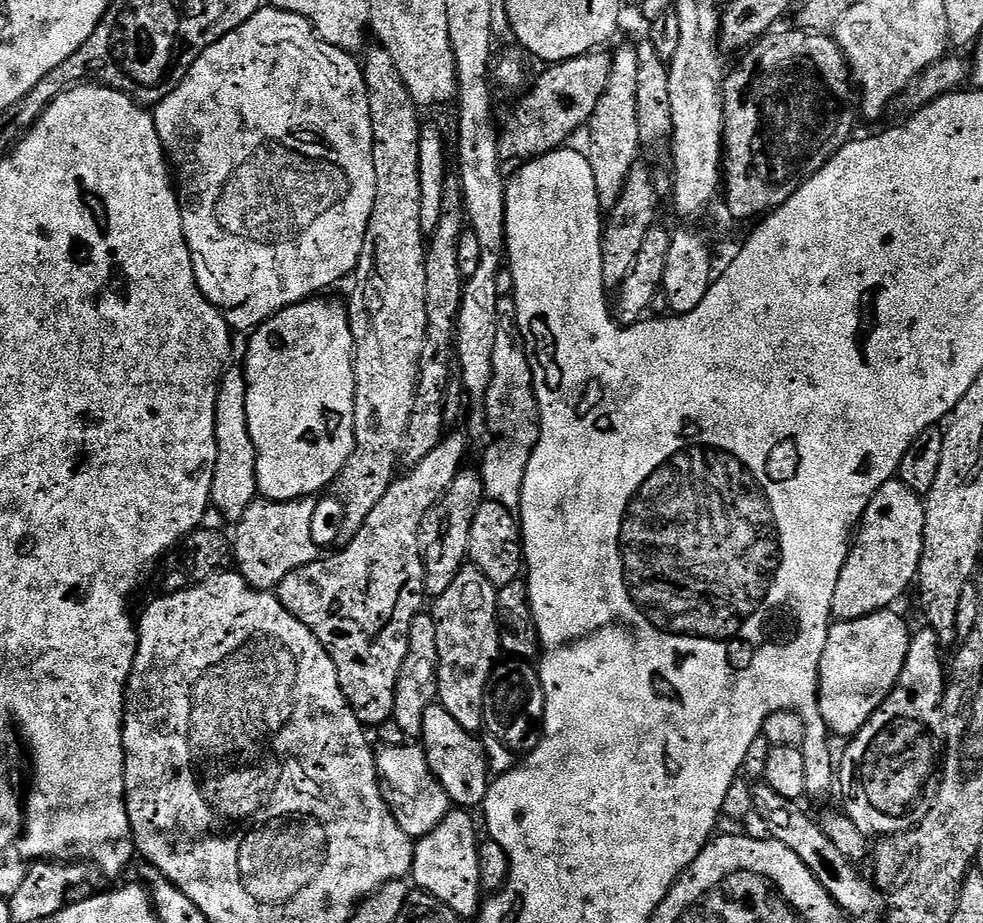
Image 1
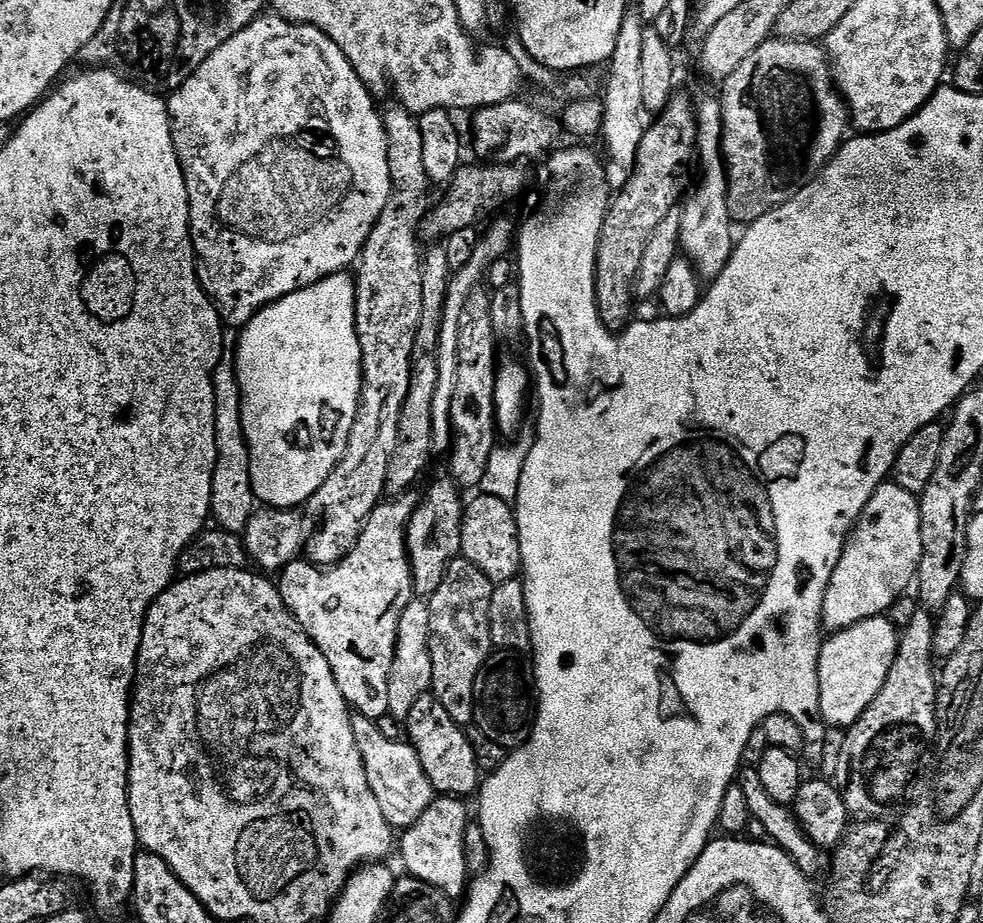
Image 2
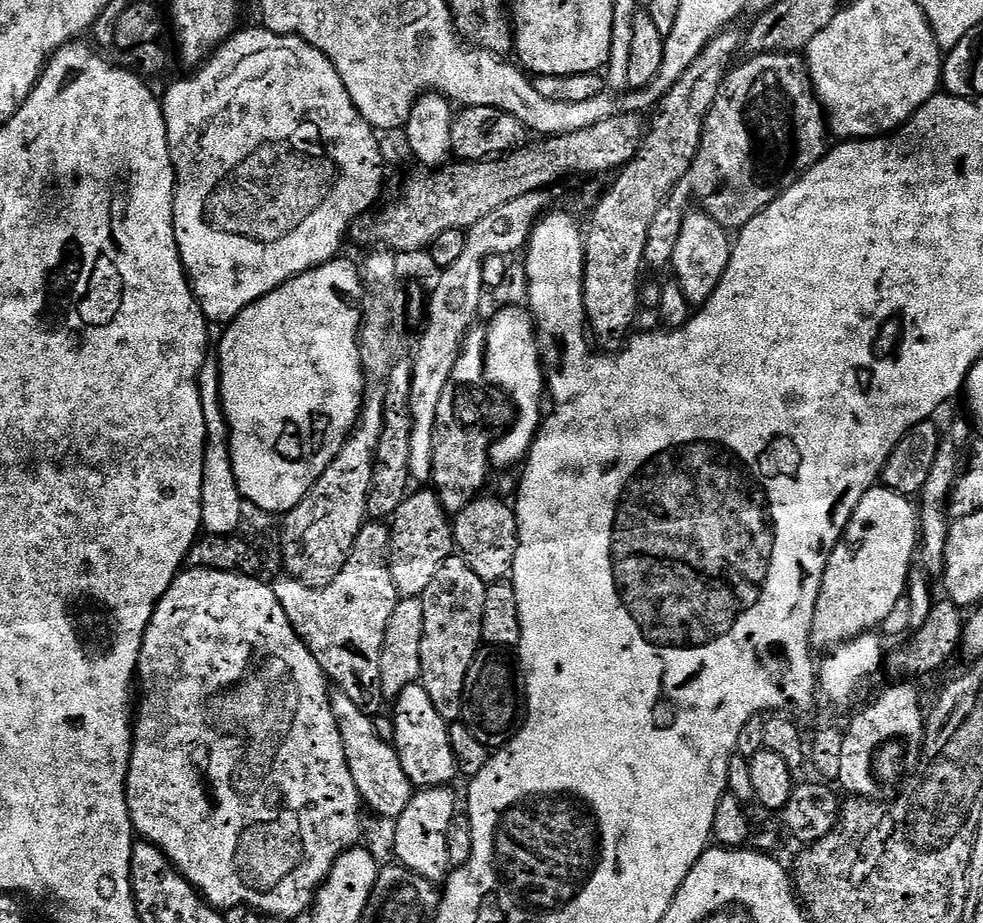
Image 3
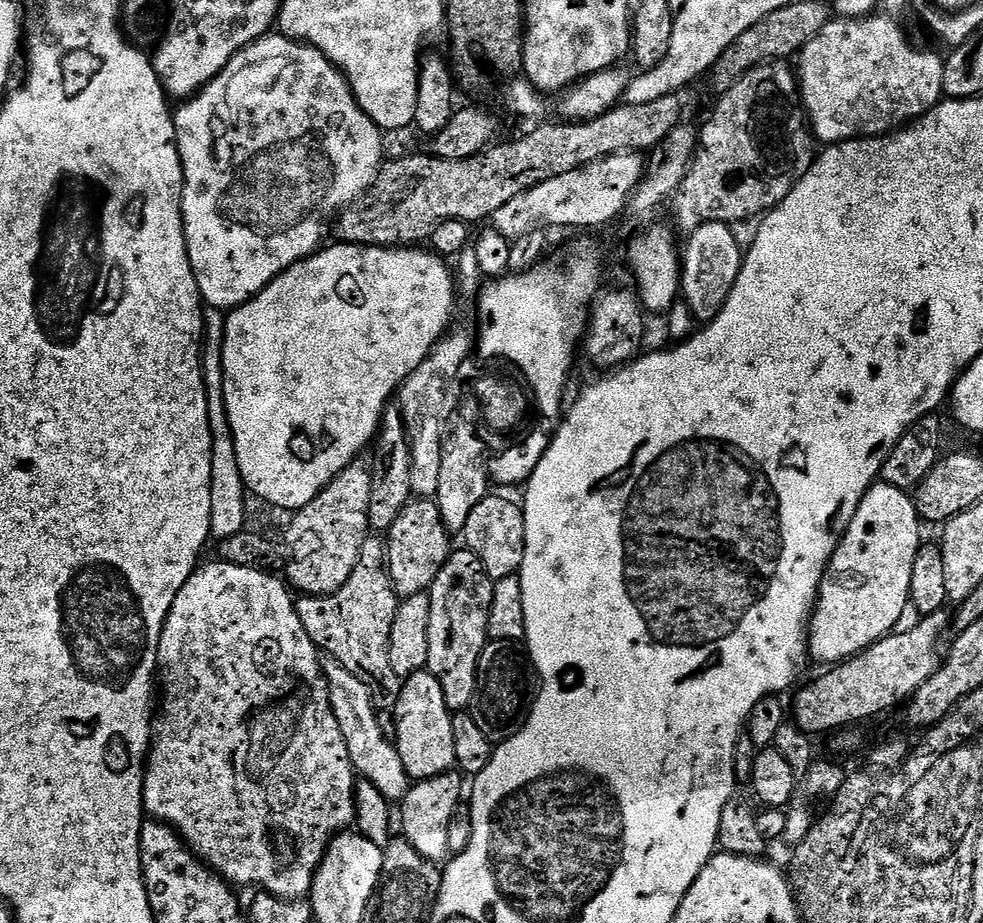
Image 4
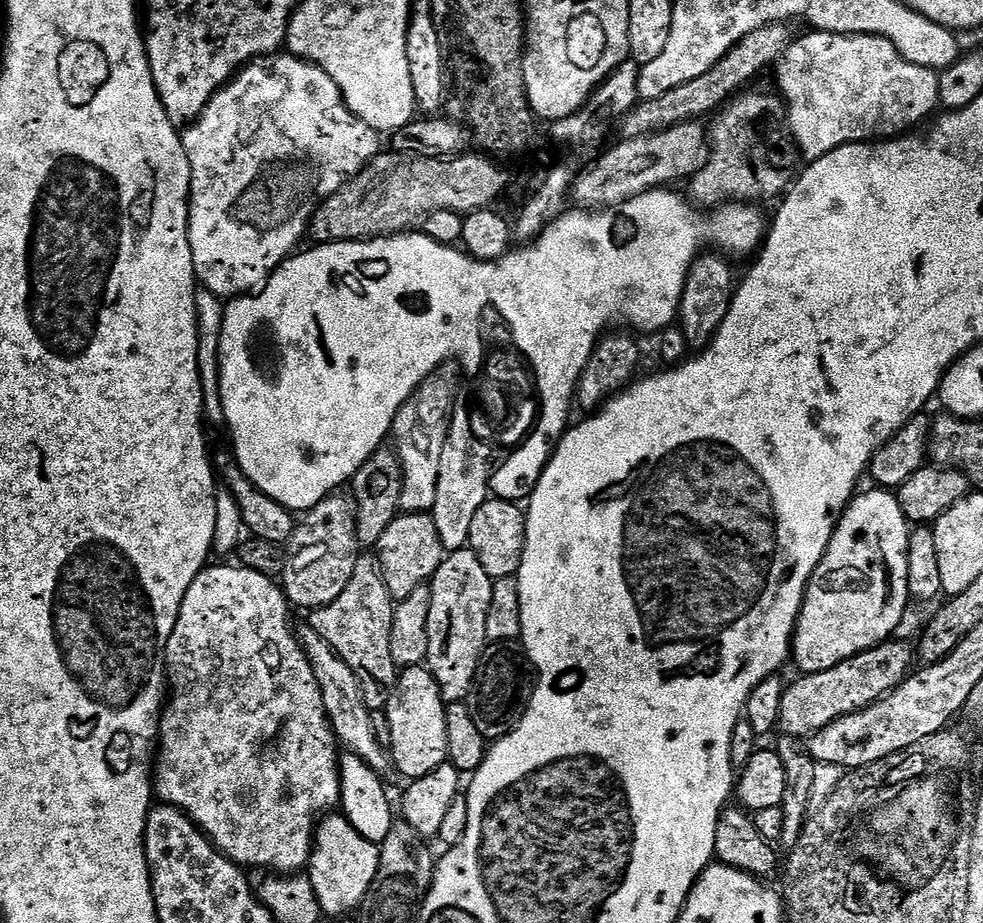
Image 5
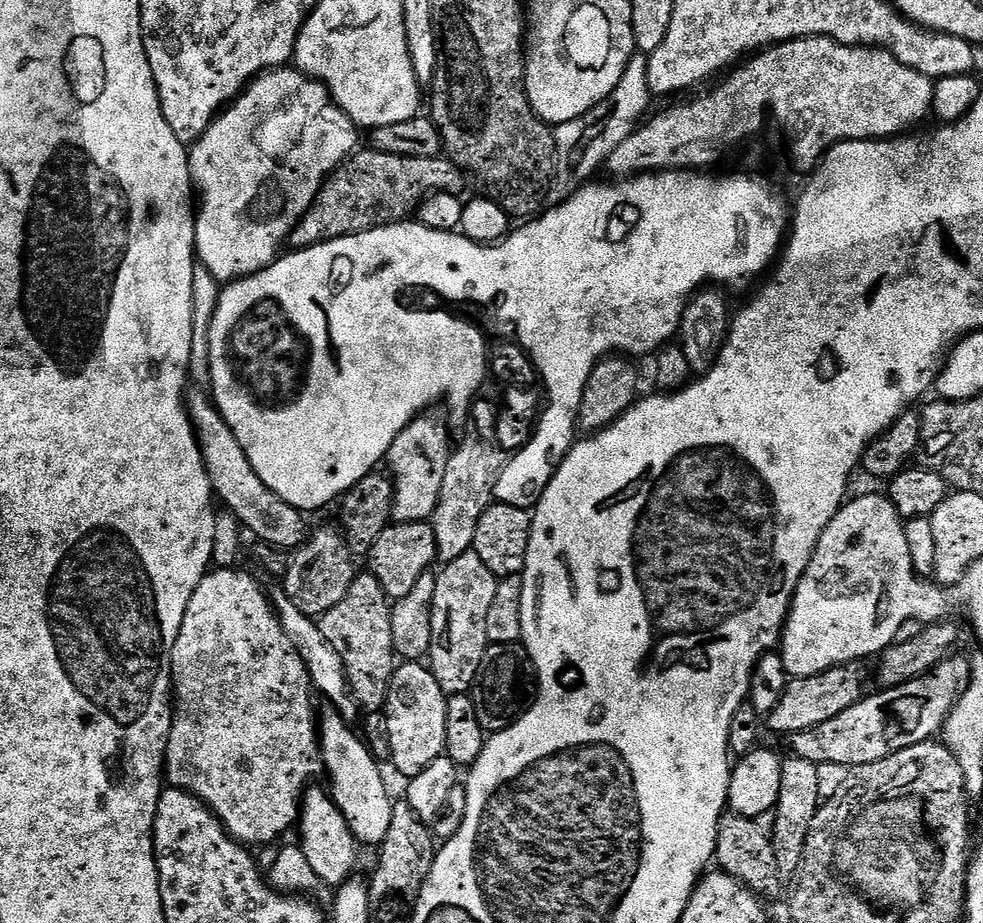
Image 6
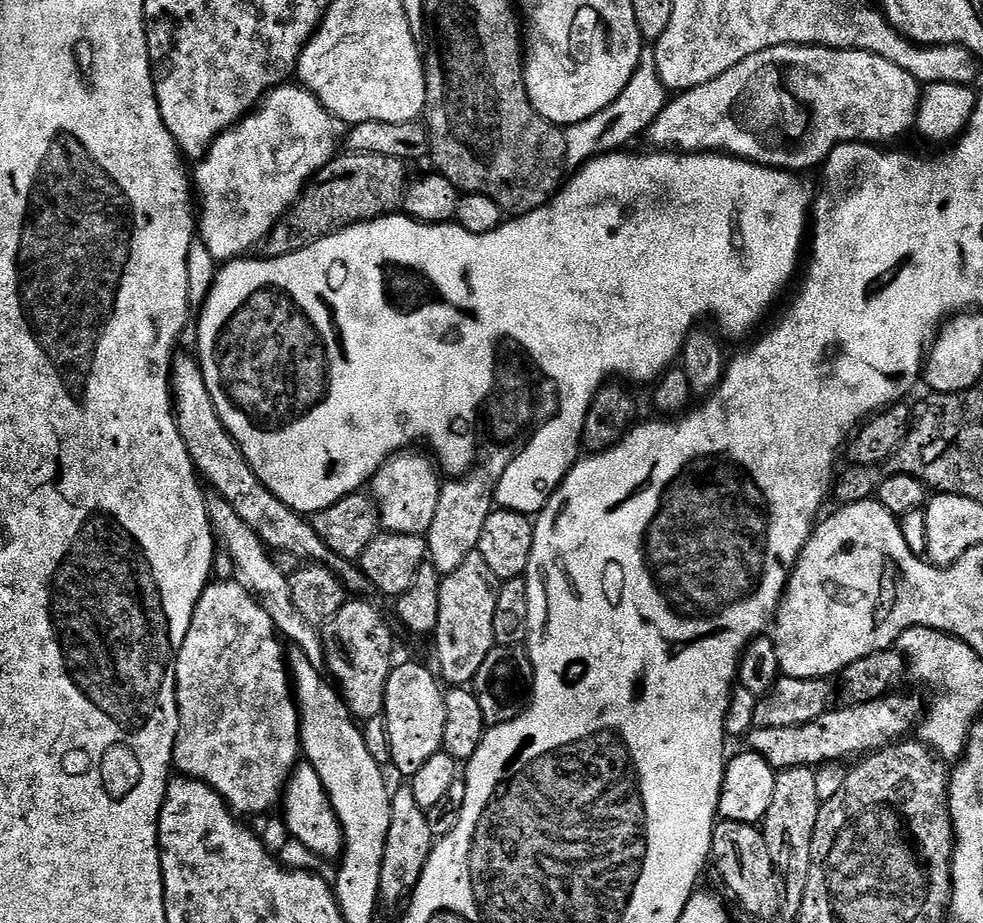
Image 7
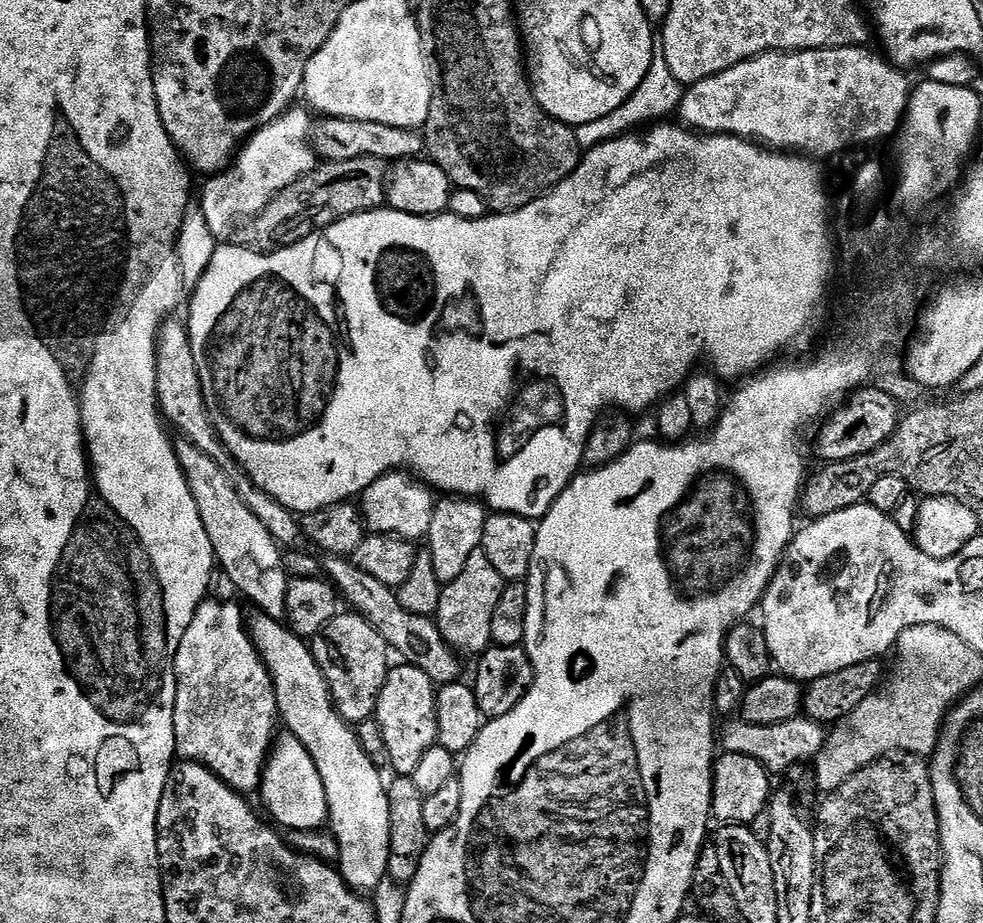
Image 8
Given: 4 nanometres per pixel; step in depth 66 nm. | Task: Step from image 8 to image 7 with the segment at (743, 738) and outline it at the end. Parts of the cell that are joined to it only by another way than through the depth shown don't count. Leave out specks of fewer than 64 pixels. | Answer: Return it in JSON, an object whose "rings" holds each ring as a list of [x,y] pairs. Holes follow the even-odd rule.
{"rings":[[[889,694],[881,700],[871,700],[865,704],[853,704],[851,706],[833,707],[822,713],[814,722],[806,722],[802,726],[774,726],[773,728],[752,728],[746,736],[747,751],[757,752],[771,768],[810,768],[815,769],[816,764],[828,764],[831,760],[848,760],[851,756],[863,758],[871,753],[879,752],[897,742],[903,741],[908,731],[919,725],[925,711],[923,704],[916,696],[896,696]]]}

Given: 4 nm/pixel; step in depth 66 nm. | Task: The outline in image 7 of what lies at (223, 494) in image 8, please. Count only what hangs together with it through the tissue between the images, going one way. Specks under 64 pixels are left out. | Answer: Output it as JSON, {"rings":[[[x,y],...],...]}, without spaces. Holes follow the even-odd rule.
{"rings":[[[211,495],[208,499],[208,517],[215,541],[227,554],[234,564],[233,581],[242,586],[244,590],[256,597],[256,600],[269,615],[272,625],[283,638],[288,638],[297,649],[304,653],[310,664],[316,670],[323,671],[326,666],[324,642],[321,633],[311,624],[306,624],[298,610],[294,610],[290,598],[290,586],[287,576],[277,568],[261,539],[248,526],[242,518],[238,518],[234,508],[218,495]]]}

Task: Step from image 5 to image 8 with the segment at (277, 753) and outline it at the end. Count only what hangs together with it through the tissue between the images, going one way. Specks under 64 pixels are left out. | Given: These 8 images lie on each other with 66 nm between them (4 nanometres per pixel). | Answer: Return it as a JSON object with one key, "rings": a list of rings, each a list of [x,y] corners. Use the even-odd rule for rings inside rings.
{"rings":[[[205,599],[197,606],[190,626],[186,626],[186,634],[182,634],[176,651],[174,734],[176,751],[184,760],[206,766],[235,792],[249,794],[261,787],[264,766],[278,736],[276,724],[278,728],[280,711],[268,667],[252,645],[246,616],[240,613],[238,605],[236,602]]]}

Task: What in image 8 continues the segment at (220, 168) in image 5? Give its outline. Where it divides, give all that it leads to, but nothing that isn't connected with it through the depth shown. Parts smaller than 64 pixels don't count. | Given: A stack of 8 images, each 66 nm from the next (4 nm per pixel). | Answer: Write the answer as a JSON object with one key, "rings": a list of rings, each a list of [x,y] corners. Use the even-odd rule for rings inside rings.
{"rings":[[[293,106],[243,141],[242,147],[223,172],[209,175],[205,179],[208,181],[204,184],[198,208],[205,216],[206,226],[217,238],[231,237],[228,235],[238,224],[244,226],[255,220],[256,215],[279,192],[301,180],[317,164],[313,113],[307,107]]]}

